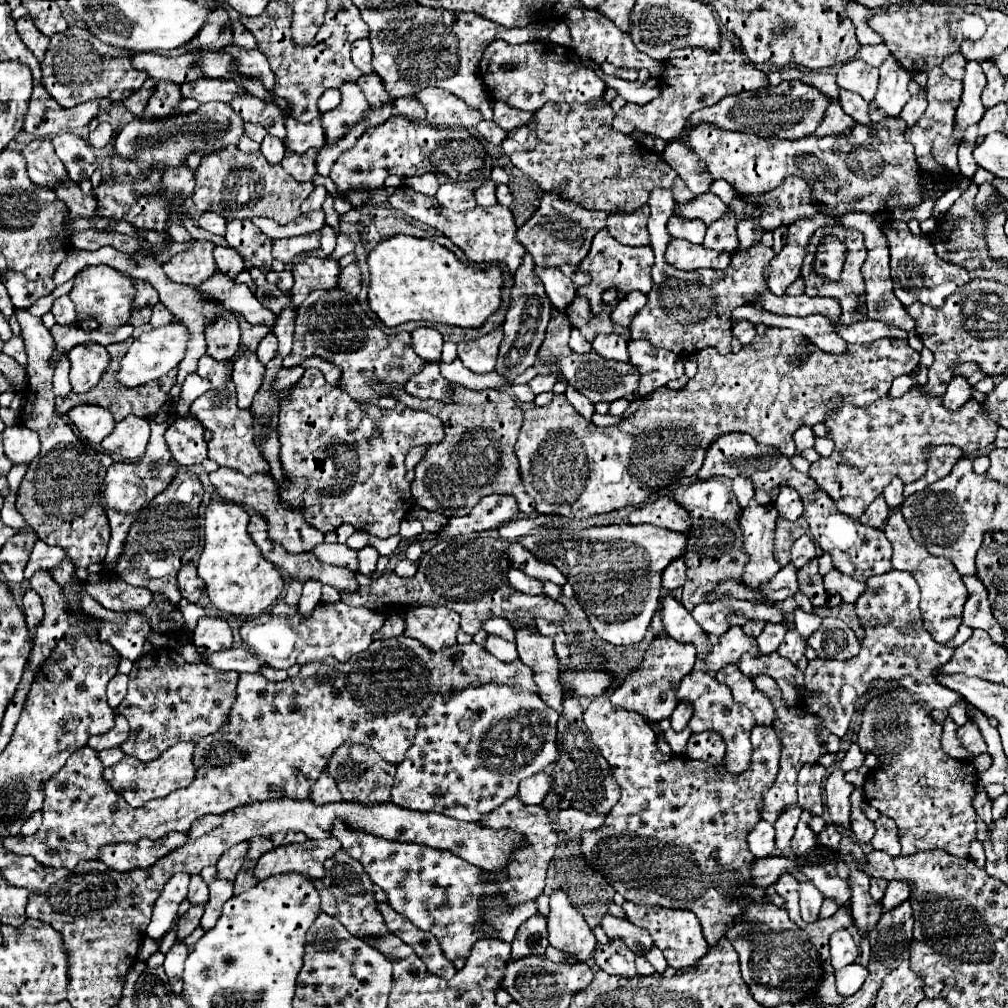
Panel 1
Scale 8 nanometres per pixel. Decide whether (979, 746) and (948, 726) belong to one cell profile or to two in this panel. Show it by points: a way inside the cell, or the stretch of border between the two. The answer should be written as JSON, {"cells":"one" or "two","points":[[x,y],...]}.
{"cells":"two","points":[[958,727],[958,738],[962,741],[962,746],[968,752],[971,752],[974,756]]}

